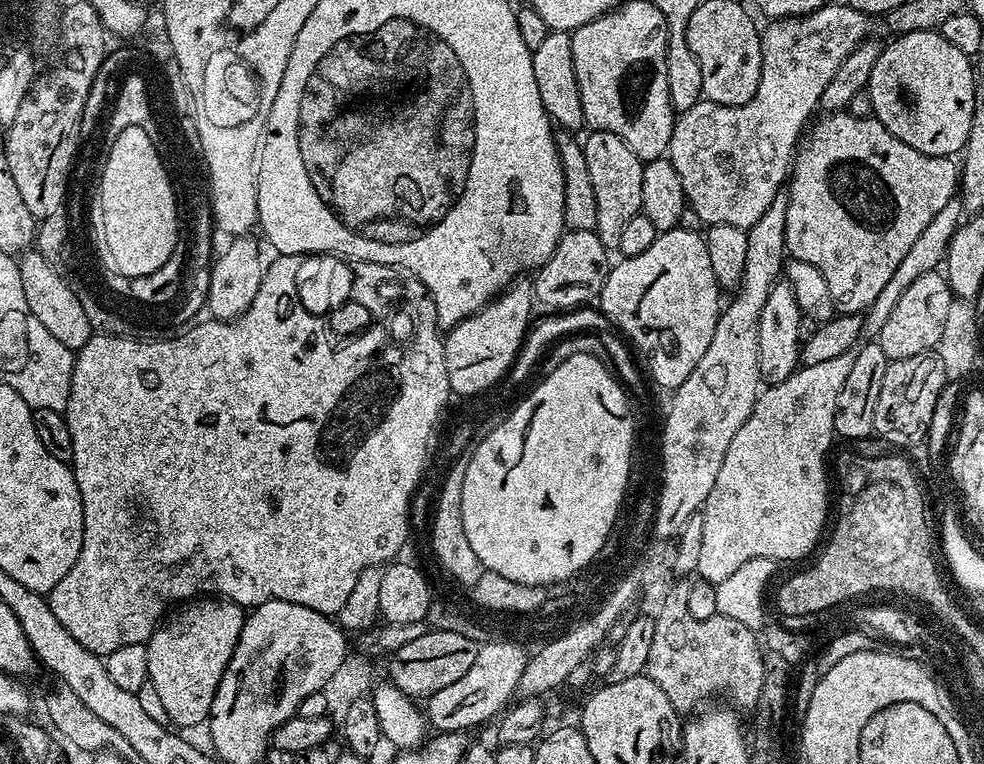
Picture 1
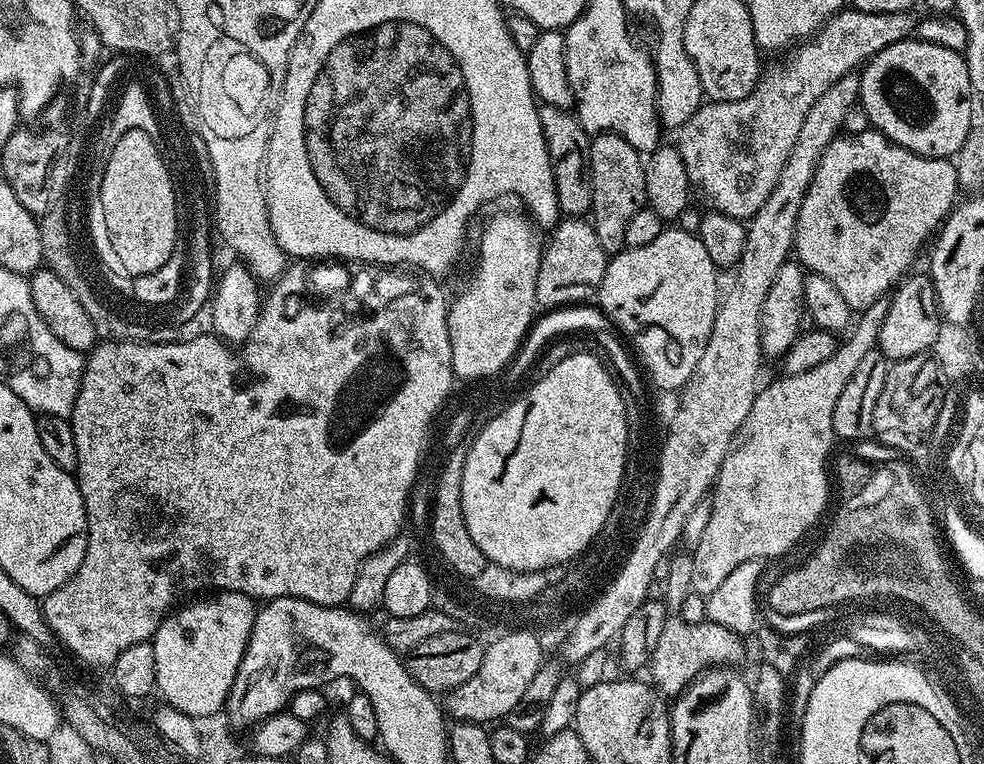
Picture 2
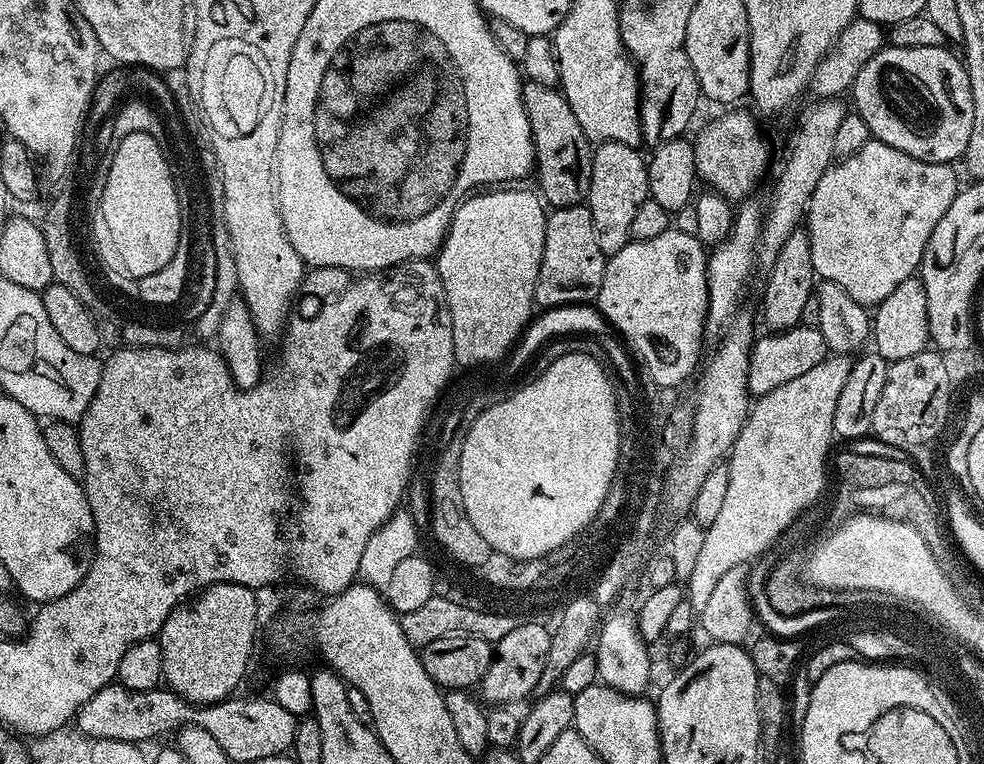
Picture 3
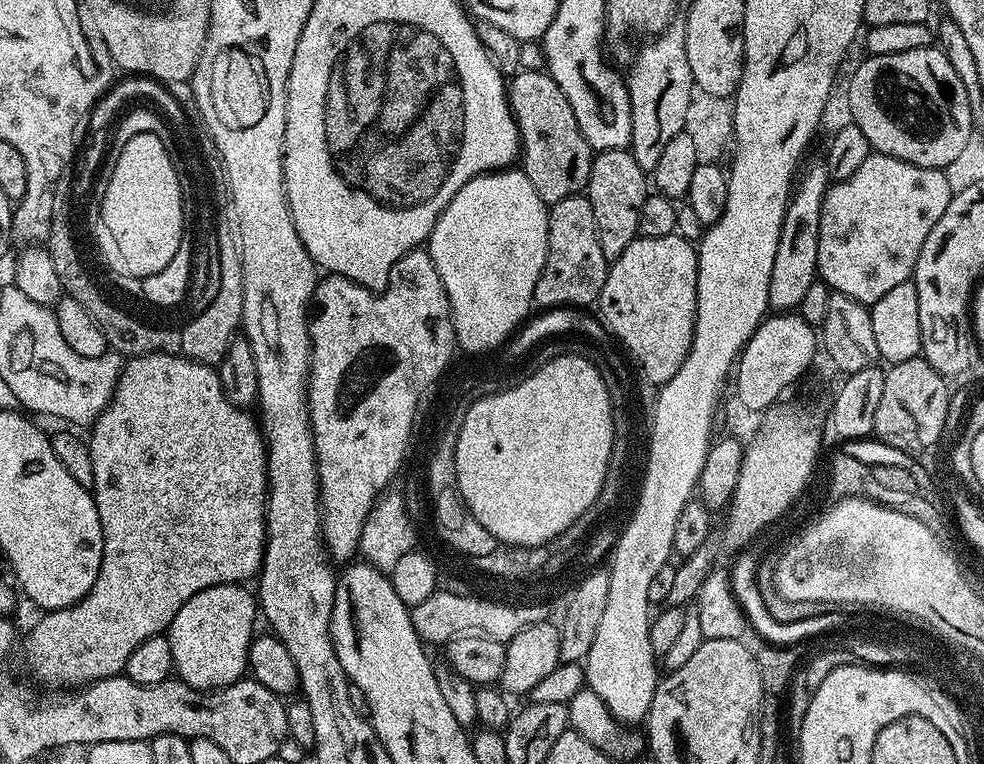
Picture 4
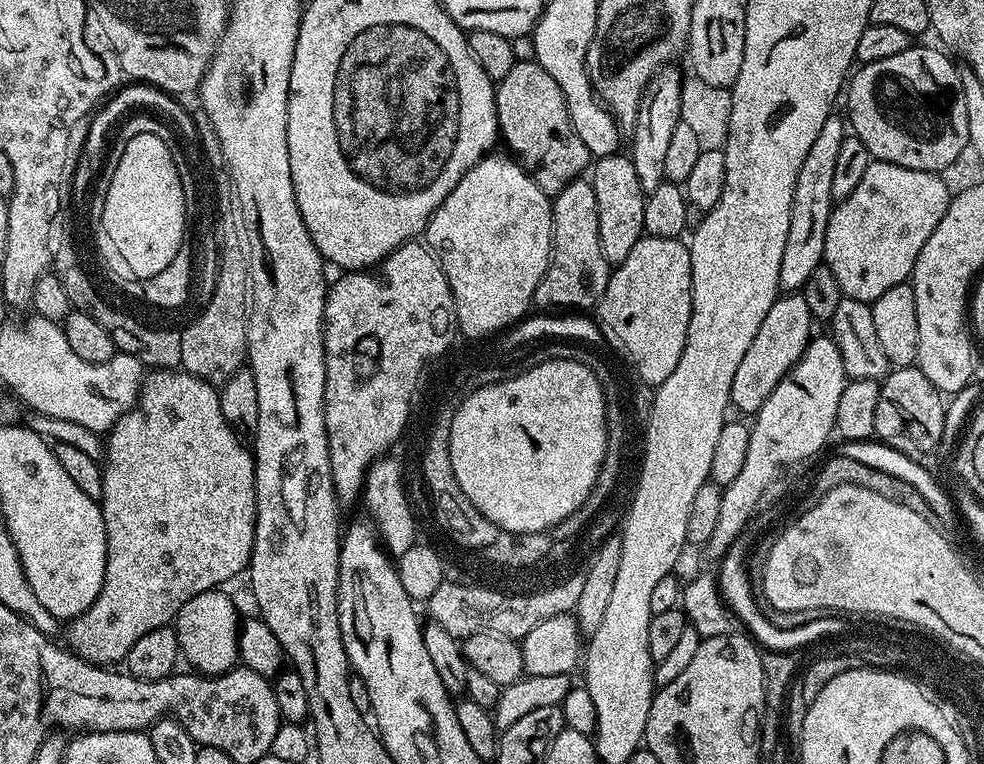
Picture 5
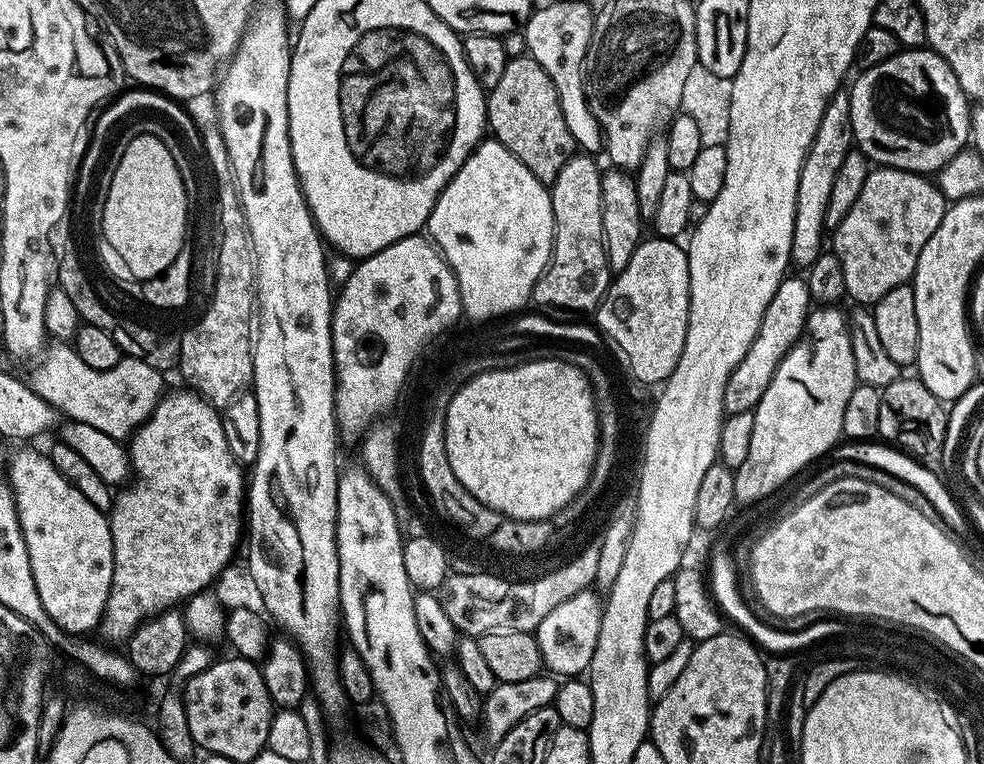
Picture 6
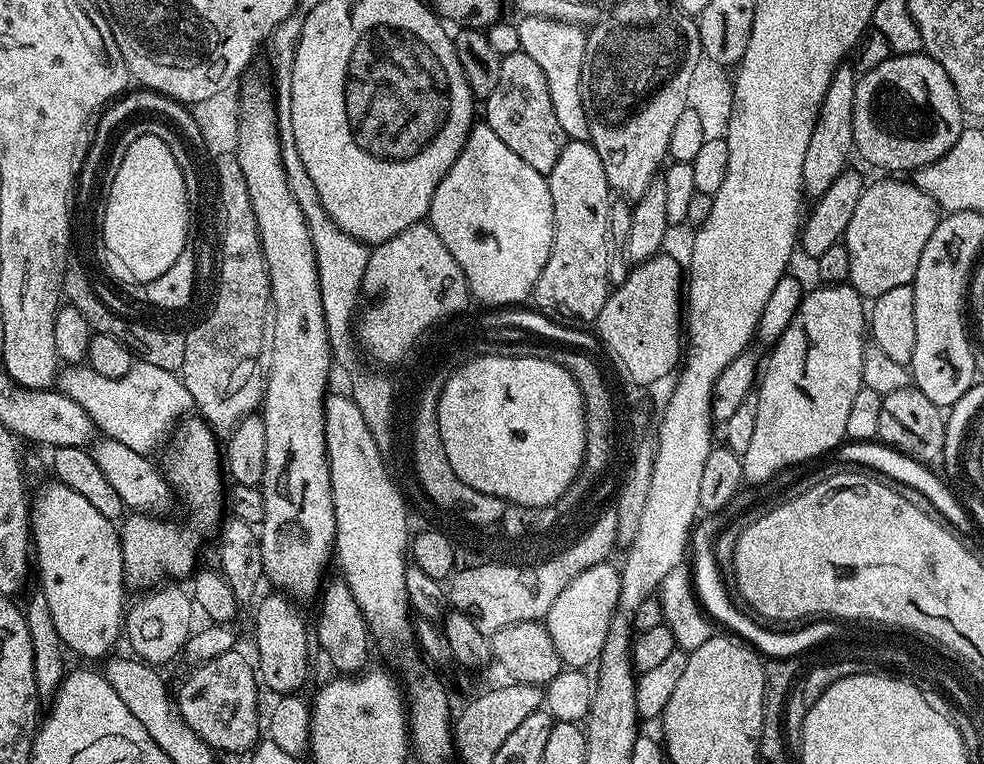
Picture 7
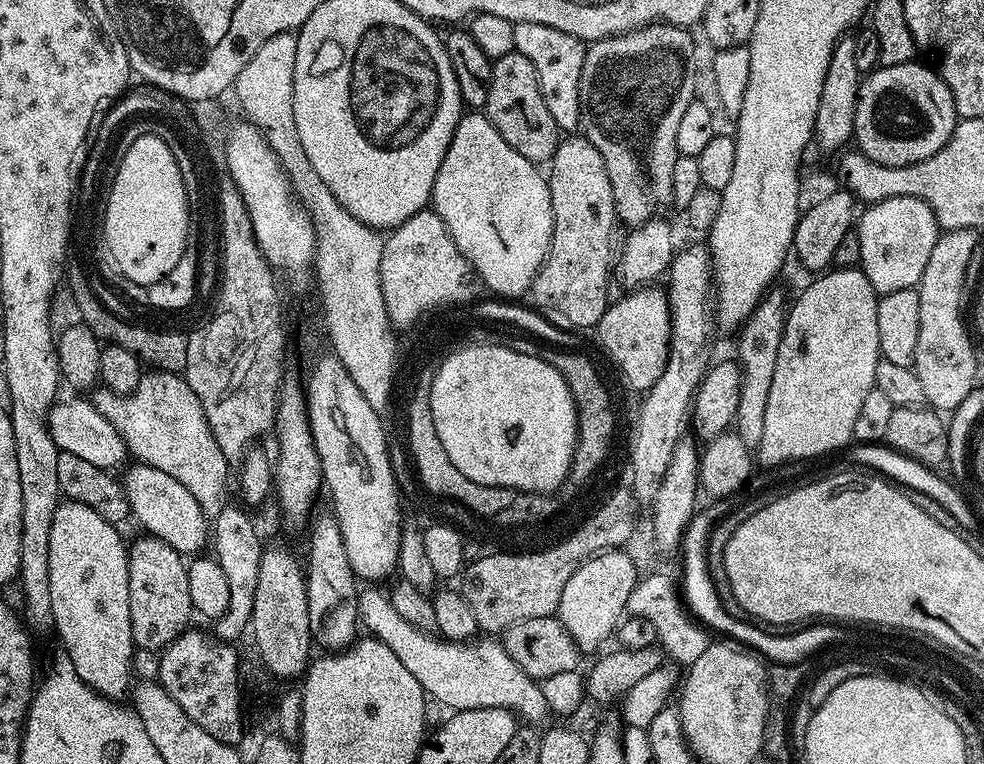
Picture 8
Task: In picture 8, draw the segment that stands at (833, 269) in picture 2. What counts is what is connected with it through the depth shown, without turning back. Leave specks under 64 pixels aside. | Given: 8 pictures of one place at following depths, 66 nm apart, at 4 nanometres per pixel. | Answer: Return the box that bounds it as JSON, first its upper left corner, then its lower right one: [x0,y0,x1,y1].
[854,196,942,294]

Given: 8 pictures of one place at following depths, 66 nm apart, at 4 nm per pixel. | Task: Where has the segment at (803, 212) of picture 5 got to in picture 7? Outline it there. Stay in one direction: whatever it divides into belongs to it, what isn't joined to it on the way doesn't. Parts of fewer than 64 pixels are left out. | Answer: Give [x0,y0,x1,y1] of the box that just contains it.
[802,66,857,198]

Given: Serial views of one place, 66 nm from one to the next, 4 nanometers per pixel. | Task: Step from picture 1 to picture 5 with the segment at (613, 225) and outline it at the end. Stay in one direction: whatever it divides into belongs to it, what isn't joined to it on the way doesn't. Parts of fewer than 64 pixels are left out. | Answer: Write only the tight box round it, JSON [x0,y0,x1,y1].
[590,155,646,266]

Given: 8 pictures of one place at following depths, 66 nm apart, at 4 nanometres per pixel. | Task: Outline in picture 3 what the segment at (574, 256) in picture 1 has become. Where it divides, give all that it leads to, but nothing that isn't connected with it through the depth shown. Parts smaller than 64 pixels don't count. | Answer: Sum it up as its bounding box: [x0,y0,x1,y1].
[535,203,606,310]

